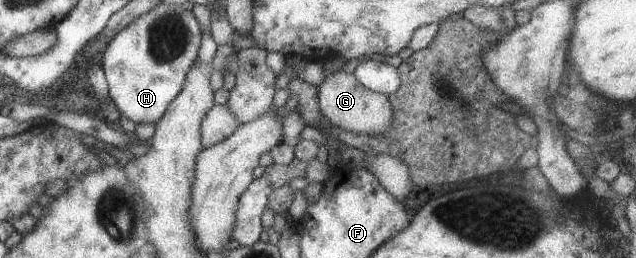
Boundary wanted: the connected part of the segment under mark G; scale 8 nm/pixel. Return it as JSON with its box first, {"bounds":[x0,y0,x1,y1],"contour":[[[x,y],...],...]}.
{"bounds":[318,70,393,136],"contour":[[[339,70],[325,77],[318,85],[318,102],[330,123],[347,132],[362,132],[369,136],[383,135],[393,127],[392,105],[388,96],[363,87],[354,73]]]}

